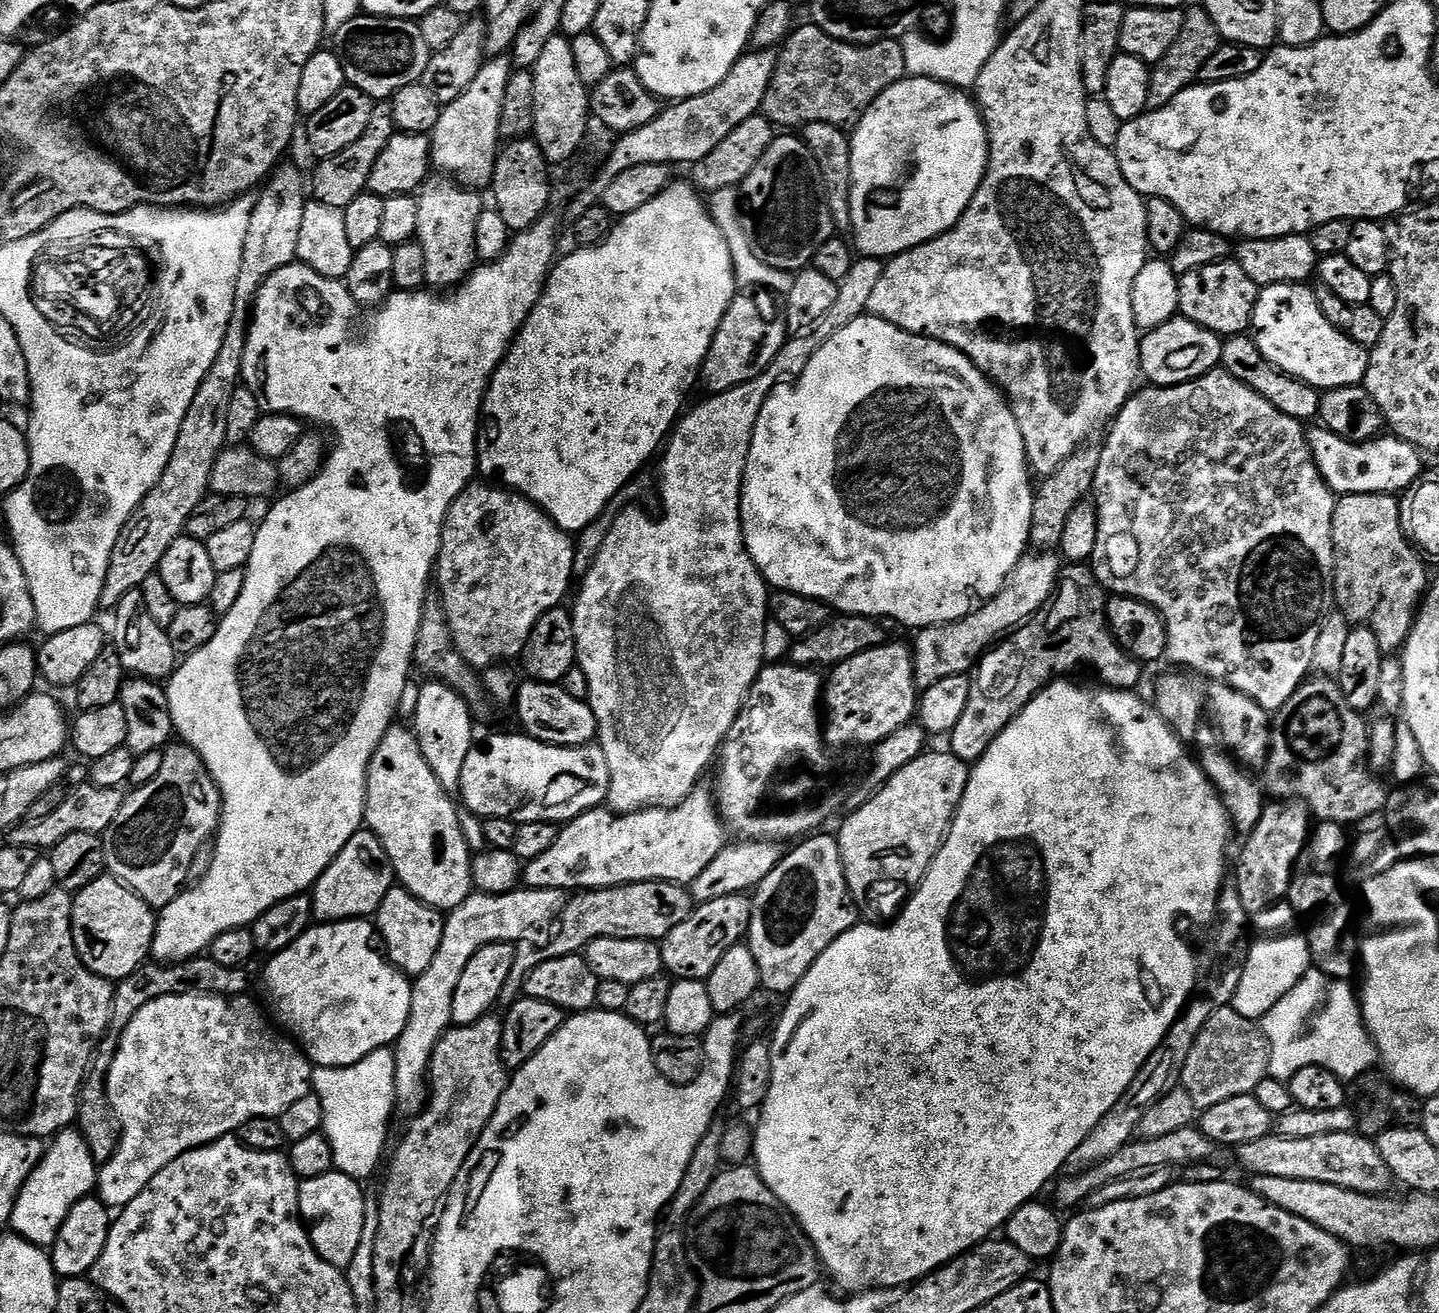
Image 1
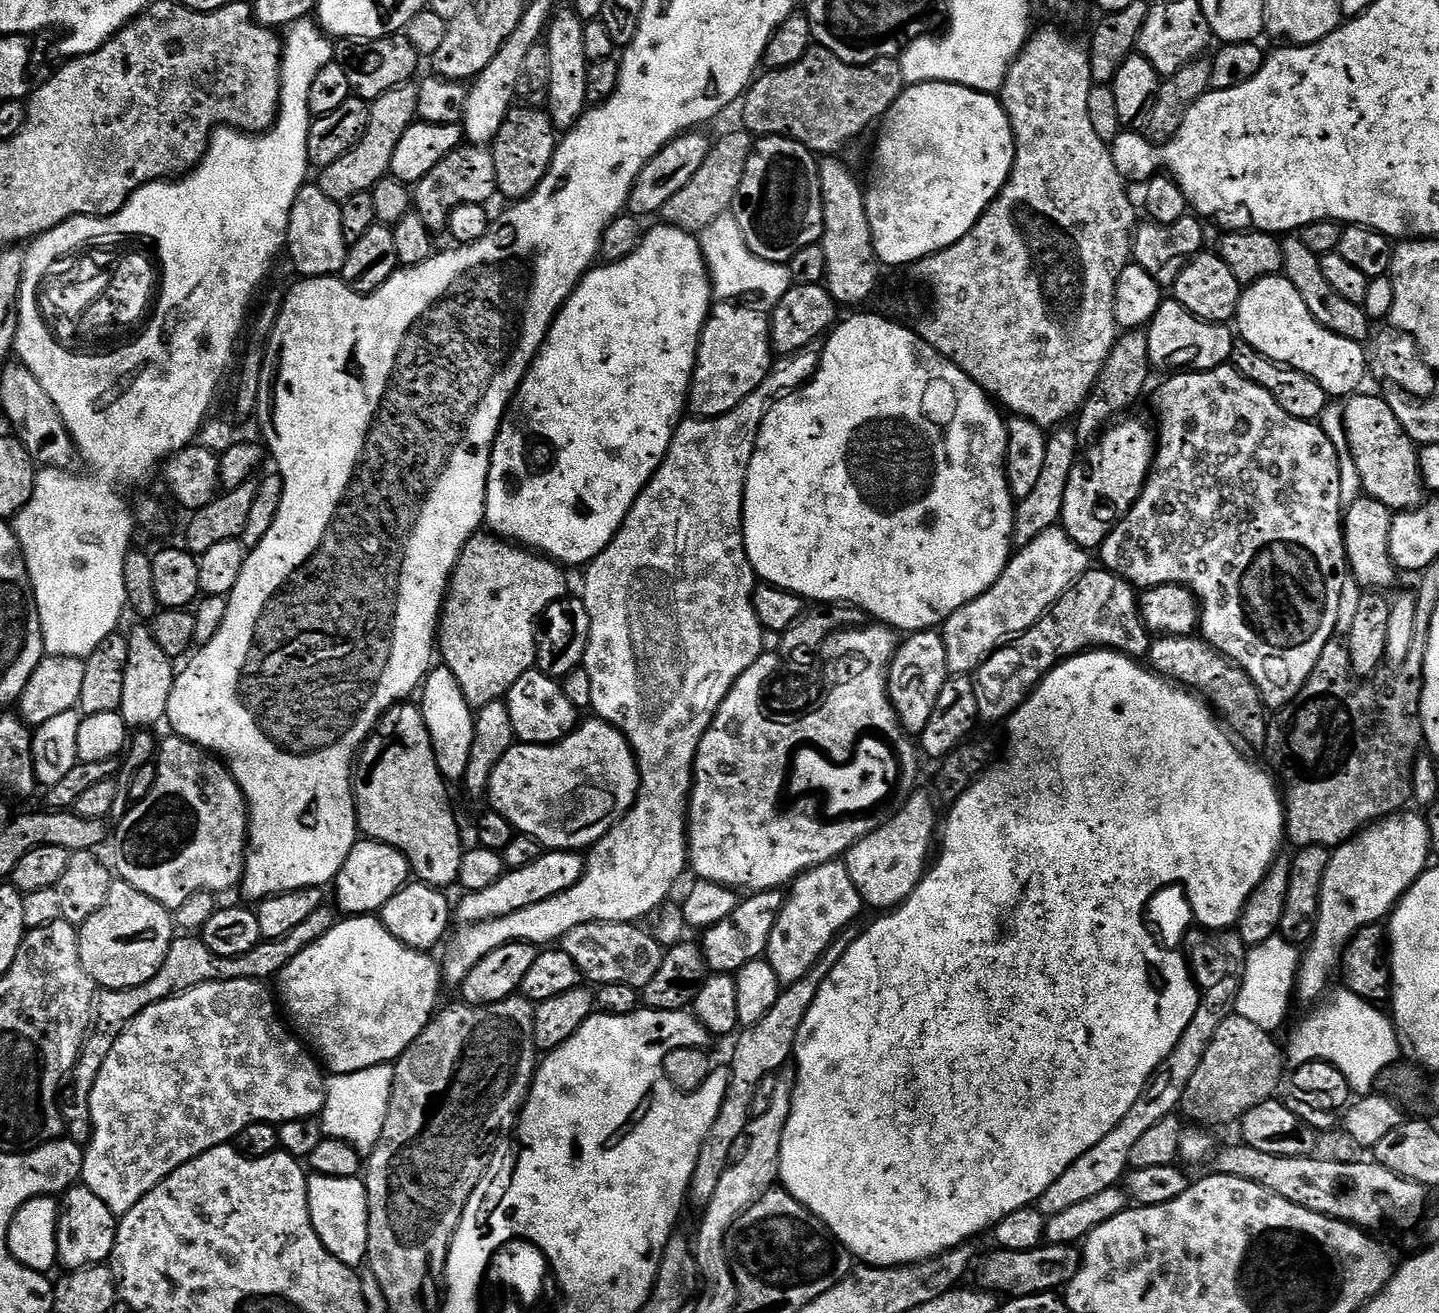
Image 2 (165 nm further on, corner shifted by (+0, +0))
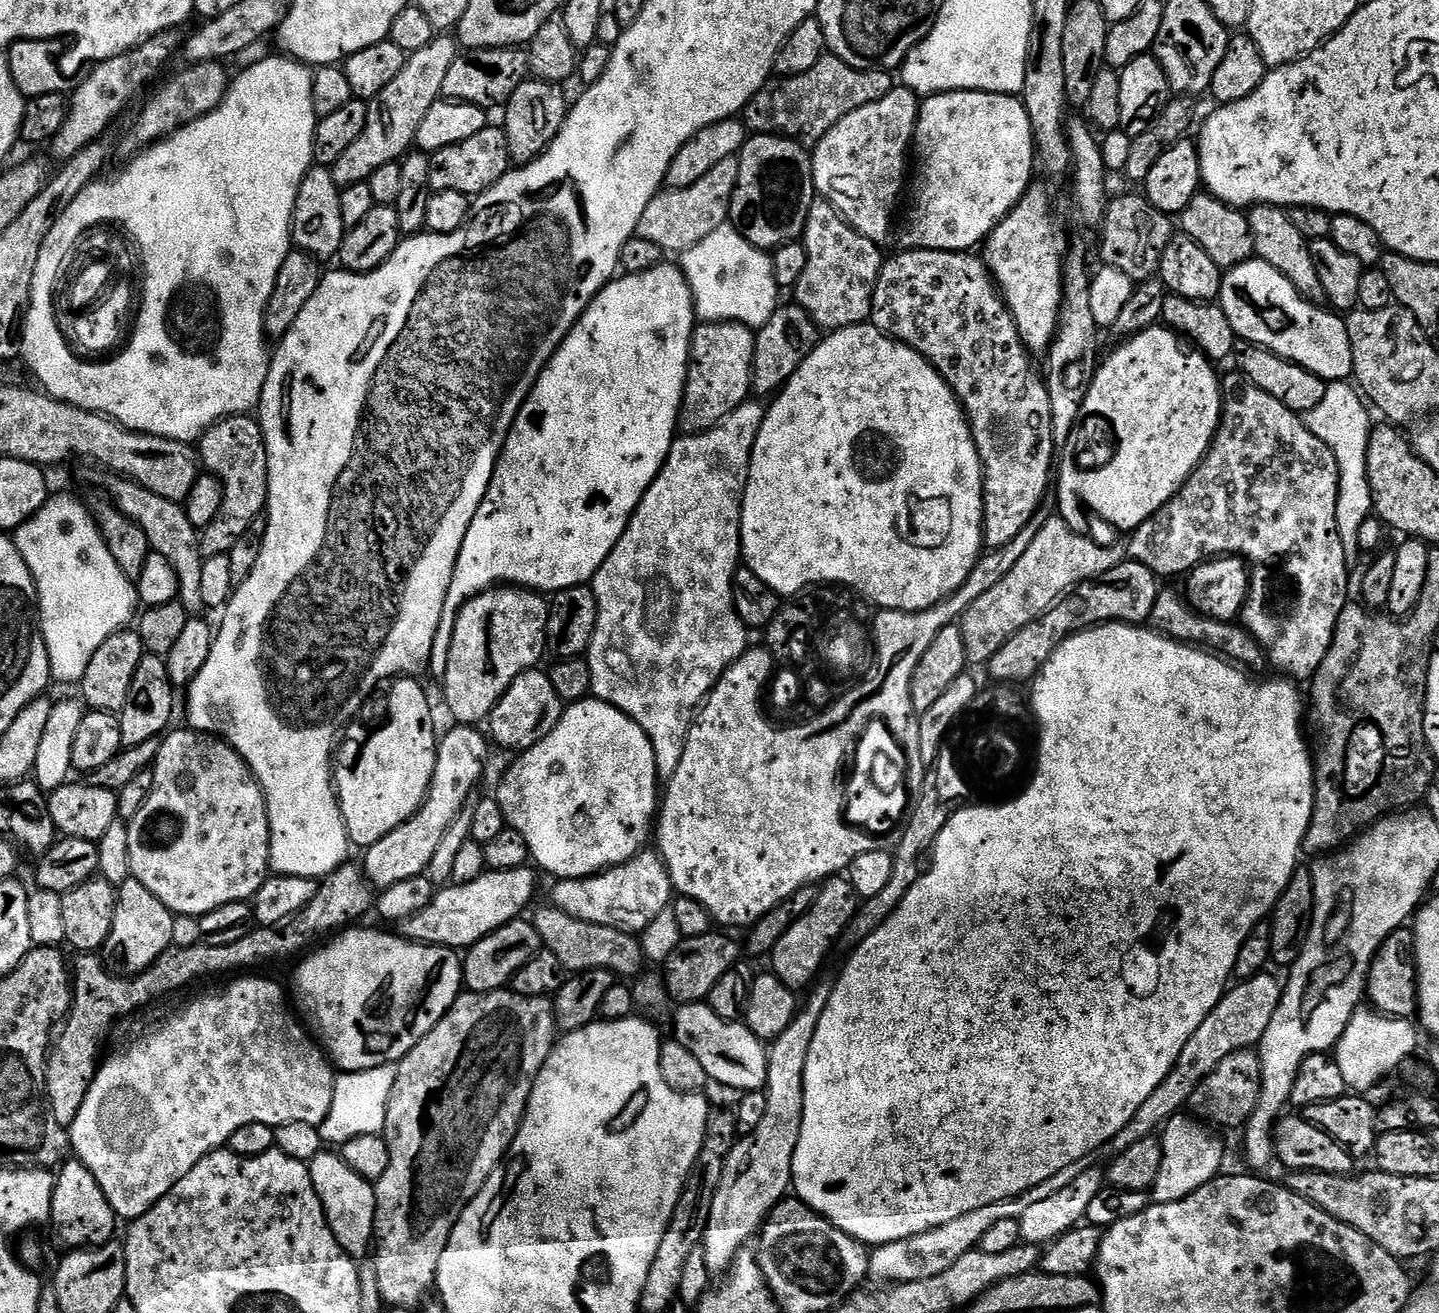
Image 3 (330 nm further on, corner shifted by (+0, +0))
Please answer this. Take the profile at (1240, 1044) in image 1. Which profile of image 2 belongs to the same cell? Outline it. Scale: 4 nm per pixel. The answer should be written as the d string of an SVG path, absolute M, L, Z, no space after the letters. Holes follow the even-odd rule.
M1235 1014L1226 1017L1183 1091L1183 1117L1202 1126L1235 1123L1254 1105L1271 1099L1277 1093L1284 1067L1284 1056L1275 1040L1271 1033L1246 1018Z

